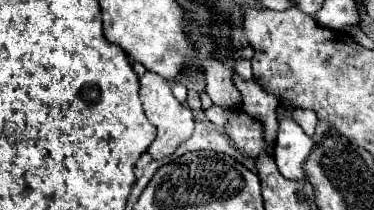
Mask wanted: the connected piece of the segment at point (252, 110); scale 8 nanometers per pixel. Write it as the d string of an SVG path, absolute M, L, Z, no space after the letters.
M238 73L232 75L234 85L238 87L242 95L242 109L262 121L264 133L268 143L275 142L278 134L278 119L276 119L276 107L278 107L278 97L270 91L266 91L256 79L242 79Z

